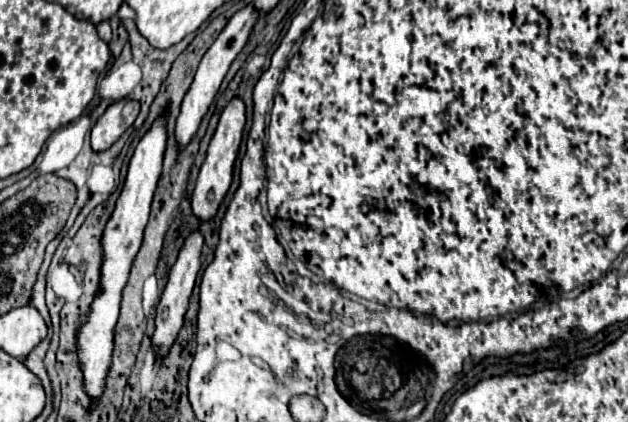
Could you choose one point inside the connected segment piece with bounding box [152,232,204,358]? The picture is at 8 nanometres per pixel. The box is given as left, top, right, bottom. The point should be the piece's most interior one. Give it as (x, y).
(173, 304)

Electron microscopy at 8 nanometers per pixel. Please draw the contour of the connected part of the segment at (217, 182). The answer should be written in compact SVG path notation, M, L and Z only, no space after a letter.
M232 98L230 104L224 108L222 116L220 116L220 122L218 122L218 128L210 140L210 146L208 146L208 152L206 152L206 160L200 168L200 174L198 174L198 180L196 180L196 188L192 192L192 210L196 214L198 220L202 222L208 222L216 216L218 212L218 206L222 204L230 184L232 184L232 172L234 172L234 162L238 158L238 148L240 148L240 142L242 142L242 132L244 132L244 124L246 124L246 108L244 108L244 102L240 98Z

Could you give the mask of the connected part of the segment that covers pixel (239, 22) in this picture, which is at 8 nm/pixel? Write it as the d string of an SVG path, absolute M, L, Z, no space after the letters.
M246 6L242 10L238 10L226 24L226 28L222 30L222 34L216 38L216 42L210 46L210 50L204 54L198 70L196 70L196 76L194 76L194 82L190 86L190 90L186 92L184 100L182 100L182 108L180 108L180 114L178 114L178 120L176 120L176 144L178 148L186 148L192 138L196 136L198 132L198 126L202 122L202 118L206 116L210 104L214 102L218 90L220 90L220 84L232 64L232 60L238 56L238 52L244 48L246 40L248 40L248 34L252 30L252 26L256 24L258 20L258 14L254 12L252 6Z

